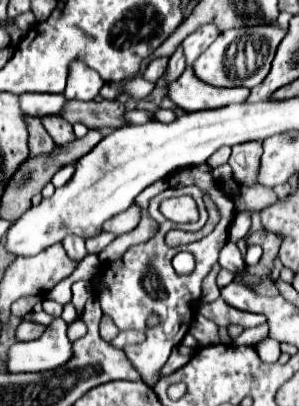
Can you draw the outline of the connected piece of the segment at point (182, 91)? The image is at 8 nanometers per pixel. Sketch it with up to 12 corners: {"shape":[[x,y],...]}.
{"shape":[[187,68],[169,98],[185,112],[245,102],[247,88],[207,86]]}

